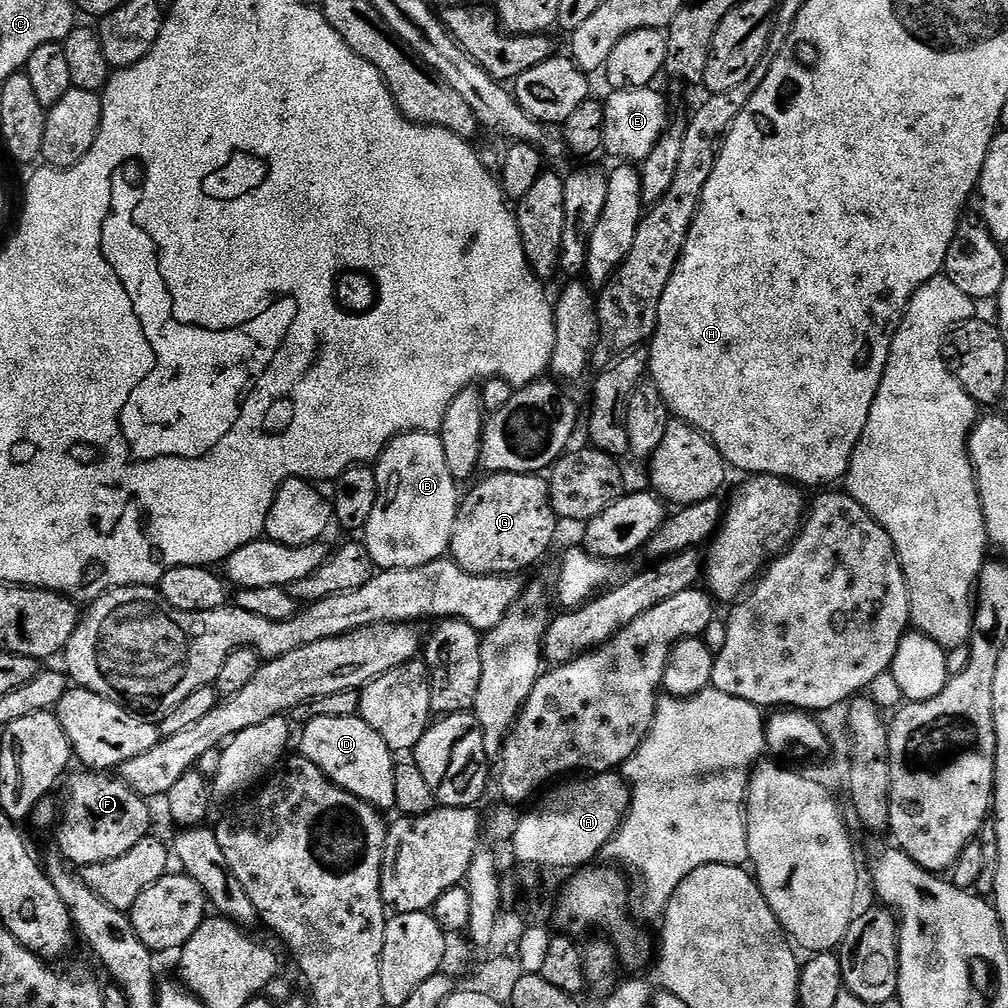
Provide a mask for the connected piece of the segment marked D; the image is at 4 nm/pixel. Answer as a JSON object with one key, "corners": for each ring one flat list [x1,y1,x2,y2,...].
{"corners":[[360,715,343,716,342,718,314,718,309,724,303,725,299,729,298,740,299,736,299,755,314,762,314,766,318,766,318,770,322,770,322,774,326,774,326,778,330,778,330,782,334,782,342,790,354,794,362,802,369,804,371,808,377,810,396,808,397,757,392,748,386,746,386,742,382,742,382,734,378,734,378,730,374,730,374,726,367,724]]}

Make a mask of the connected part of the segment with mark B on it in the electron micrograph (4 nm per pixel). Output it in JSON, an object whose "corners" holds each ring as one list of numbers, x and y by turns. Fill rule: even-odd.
{"corners":[[404,432,375,461,378,502,362,529,362,542,377,569,413,568,441,559,452,547,462,488,450,474,446,450,434,432]]}

